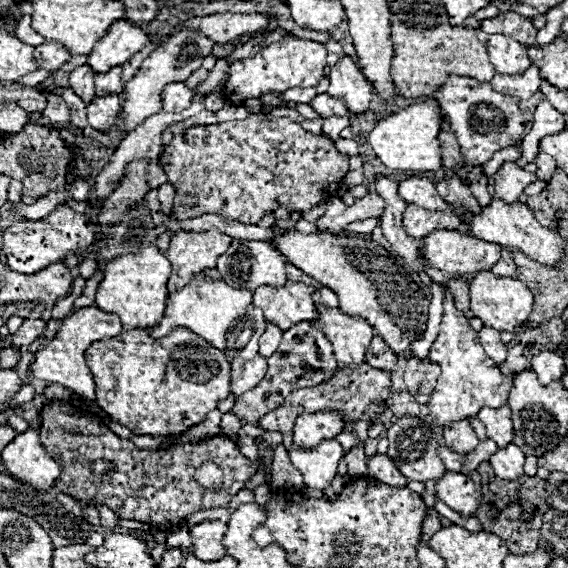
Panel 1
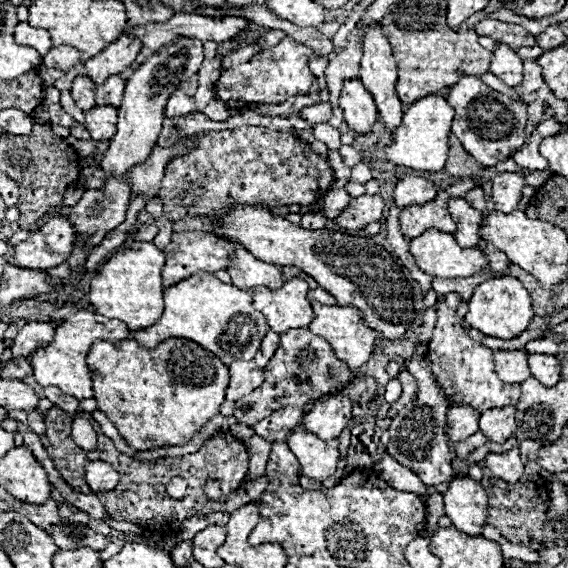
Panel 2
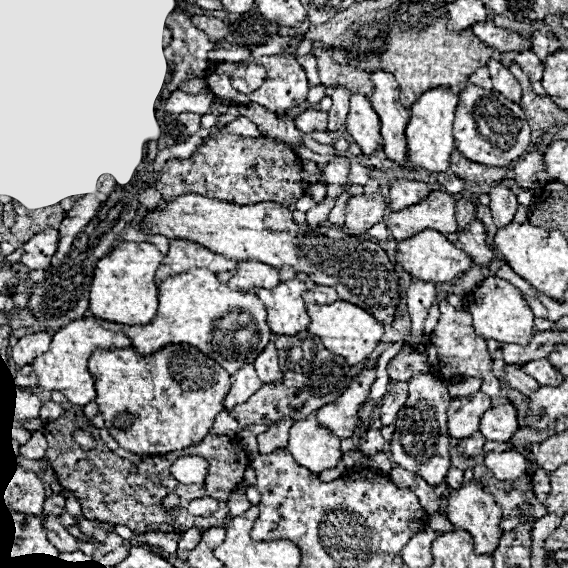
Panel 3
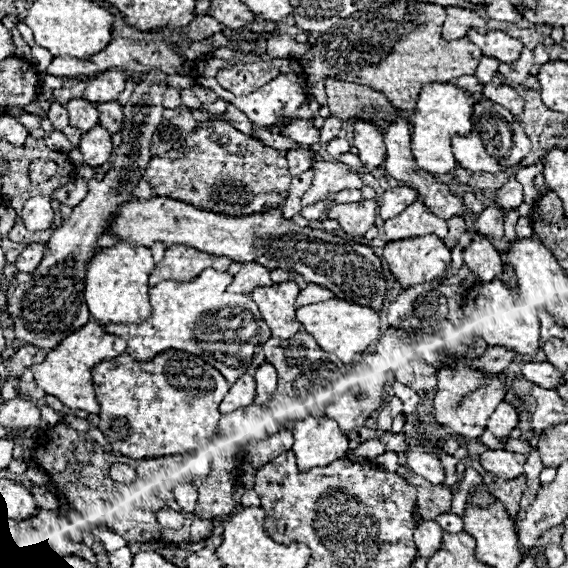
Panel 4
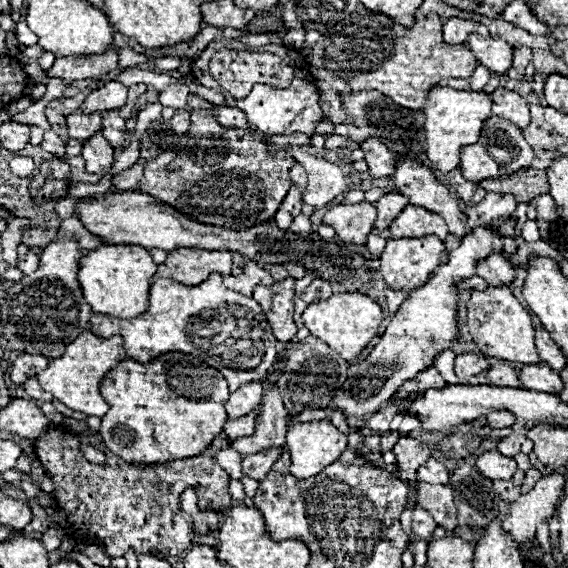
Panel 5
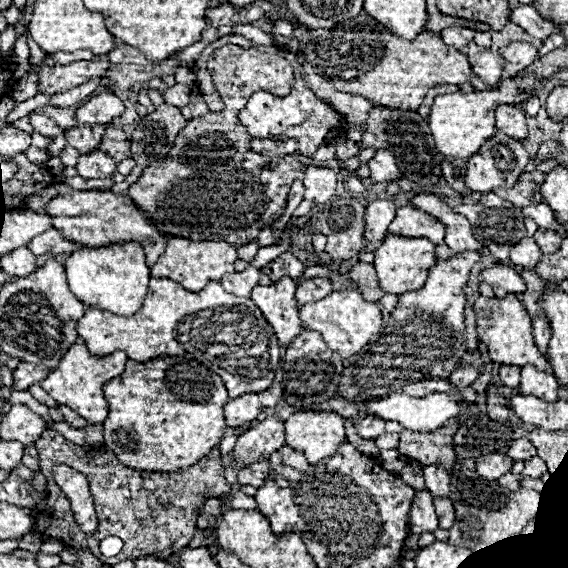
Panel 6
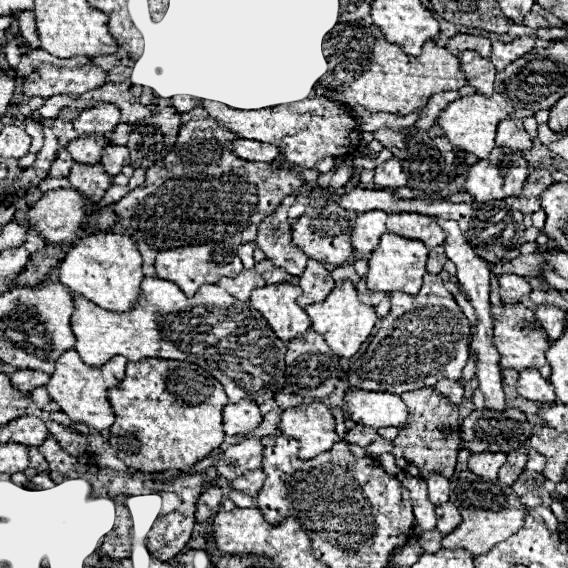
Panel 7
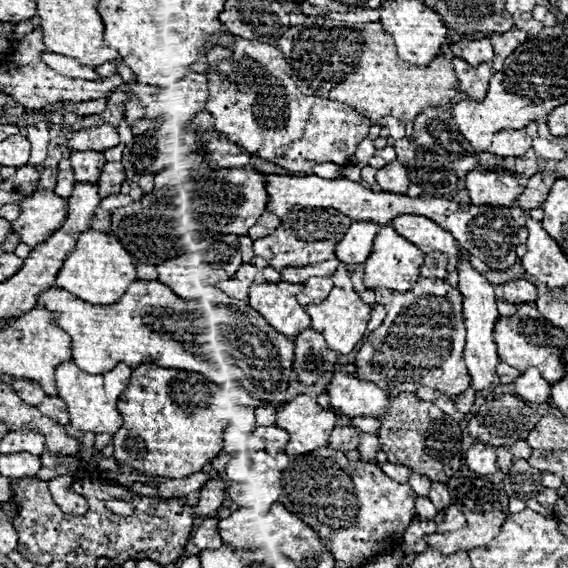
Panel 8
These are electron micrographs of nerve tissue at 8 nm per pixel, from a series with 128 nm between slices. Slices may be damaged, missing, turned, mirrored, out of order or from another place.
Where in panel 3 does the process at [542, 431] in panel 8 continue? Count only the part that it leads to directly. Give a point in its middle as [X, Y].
[550, 455]

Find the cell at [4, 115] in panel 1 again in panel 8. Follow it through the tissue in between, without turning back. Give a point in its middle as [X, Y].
[15, 151]

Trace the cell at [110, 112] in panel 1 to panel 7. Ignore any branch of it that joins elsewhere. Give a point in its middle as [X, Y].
[91, 181]

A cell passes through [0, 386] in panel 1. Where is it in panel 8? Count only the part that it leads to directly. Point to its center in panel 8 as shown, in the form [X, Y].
[19, 441]

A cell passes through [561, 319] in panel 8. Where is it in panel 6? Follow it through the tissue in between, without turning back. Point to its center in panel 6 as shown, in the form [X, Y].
[542, 331]

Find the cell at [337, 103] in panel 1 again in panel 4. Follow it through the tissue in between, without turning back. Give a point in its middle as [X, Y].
[302, 130]

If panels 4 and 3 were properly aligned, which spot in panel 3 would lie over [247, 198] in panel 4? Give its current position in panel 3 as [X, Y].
[250, 197]

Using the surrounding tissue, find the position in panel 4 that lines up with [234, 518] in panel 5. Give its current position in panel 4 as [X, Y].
[237, 517]

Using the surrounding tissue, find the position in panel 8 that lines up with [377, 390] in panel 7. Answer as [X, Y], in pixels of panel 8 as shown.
[376, 386]

